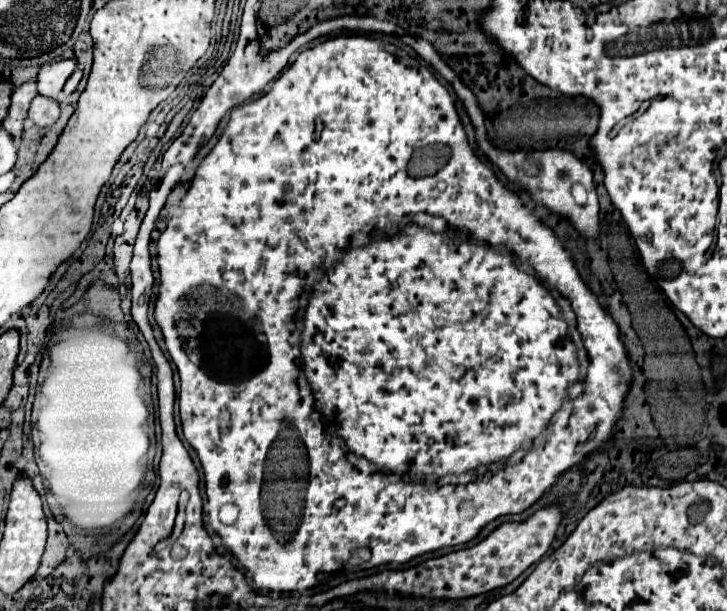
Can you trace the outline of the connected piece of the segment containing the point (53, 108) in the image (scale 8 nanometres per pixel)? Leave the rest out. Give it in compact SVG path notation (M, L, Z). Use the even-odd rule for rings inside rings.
M36 95L28 109L28 121L38 127L52 125L58 119L58 115L60 115L58 103L50 101L48 97L42 97L42 95Z

